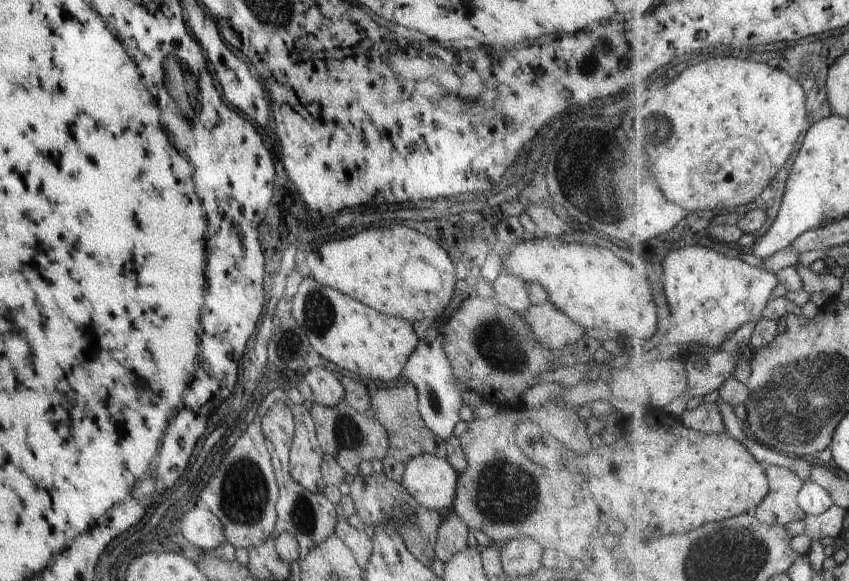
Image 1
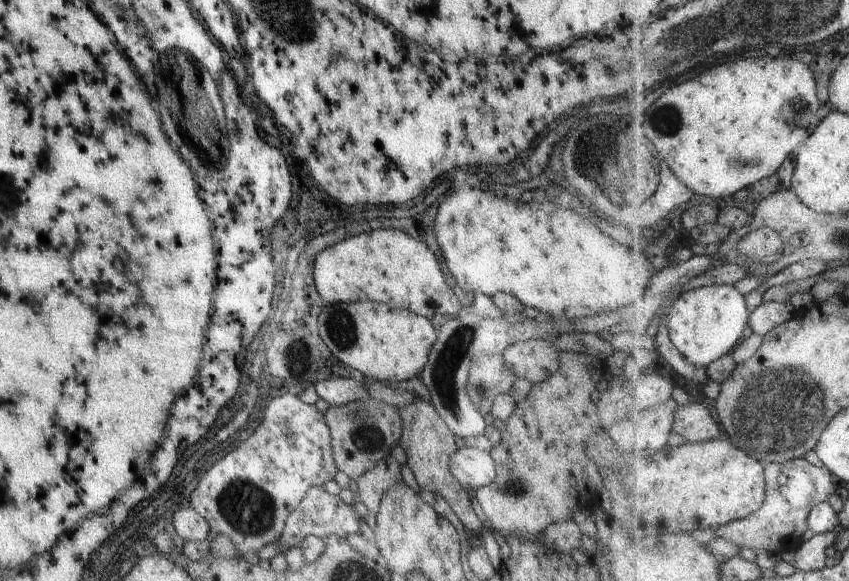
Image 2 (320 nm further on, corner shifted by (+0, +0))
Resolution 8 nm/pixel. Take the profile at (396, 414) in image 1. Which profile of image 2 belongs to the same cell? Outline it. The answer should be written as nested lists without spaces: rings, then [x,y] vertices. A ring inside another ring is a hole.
[[[420,399],[396,409],[401,423],[400,437],[396,444],[403,448],[406,465],[411,470],[420,492],[431,491],[433,494],[438,494],[449,505],[462,525],[471,533],[478,534],[482,529],[481,522],[471,507],[468,492],[458,486],[458,482],[448,469],[449,457],[464,446],[462,437],[455,436],[445,426],[443,419],[437,416],[436,410]]]

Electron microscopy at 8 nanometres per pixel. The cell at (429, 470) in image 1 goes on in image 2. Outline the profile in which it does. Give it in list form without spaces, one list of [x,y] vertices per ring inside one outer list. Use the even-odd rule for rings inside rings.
[[[461,447],[449,457],[448,469],[458,486],[467,492],[489,484],[496,475],[496,464],[488,451]]]

